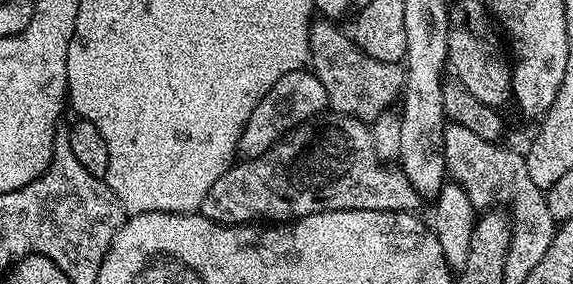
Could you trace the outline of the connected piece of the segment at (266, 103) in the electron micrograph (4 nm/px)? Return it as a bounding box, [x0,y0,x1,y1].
[238,68,327,159]

